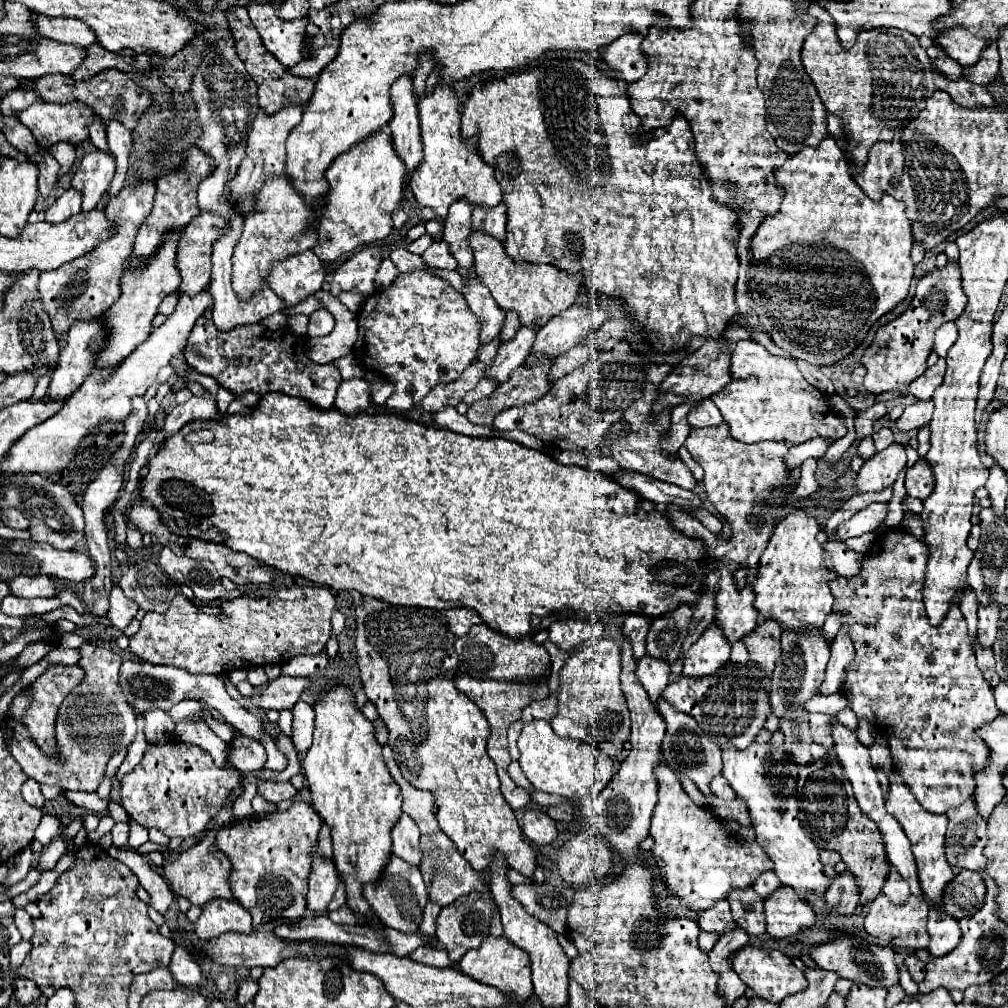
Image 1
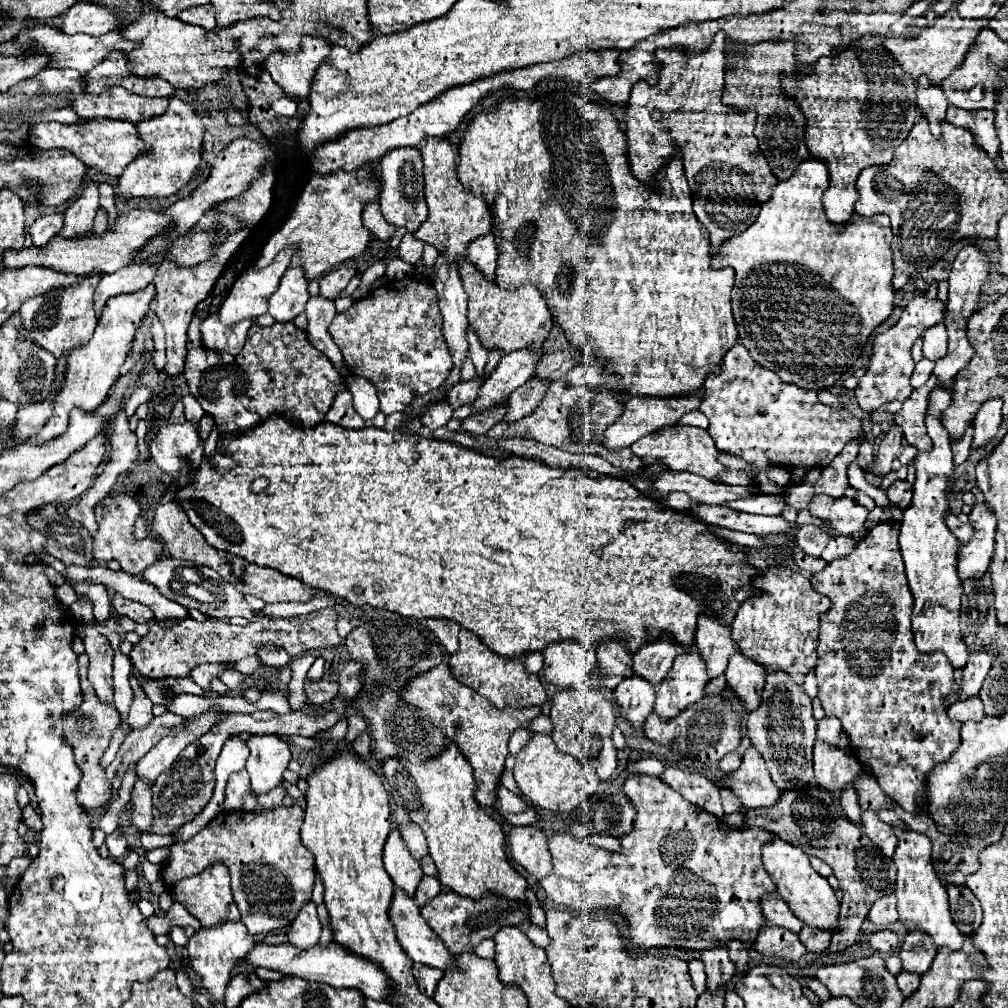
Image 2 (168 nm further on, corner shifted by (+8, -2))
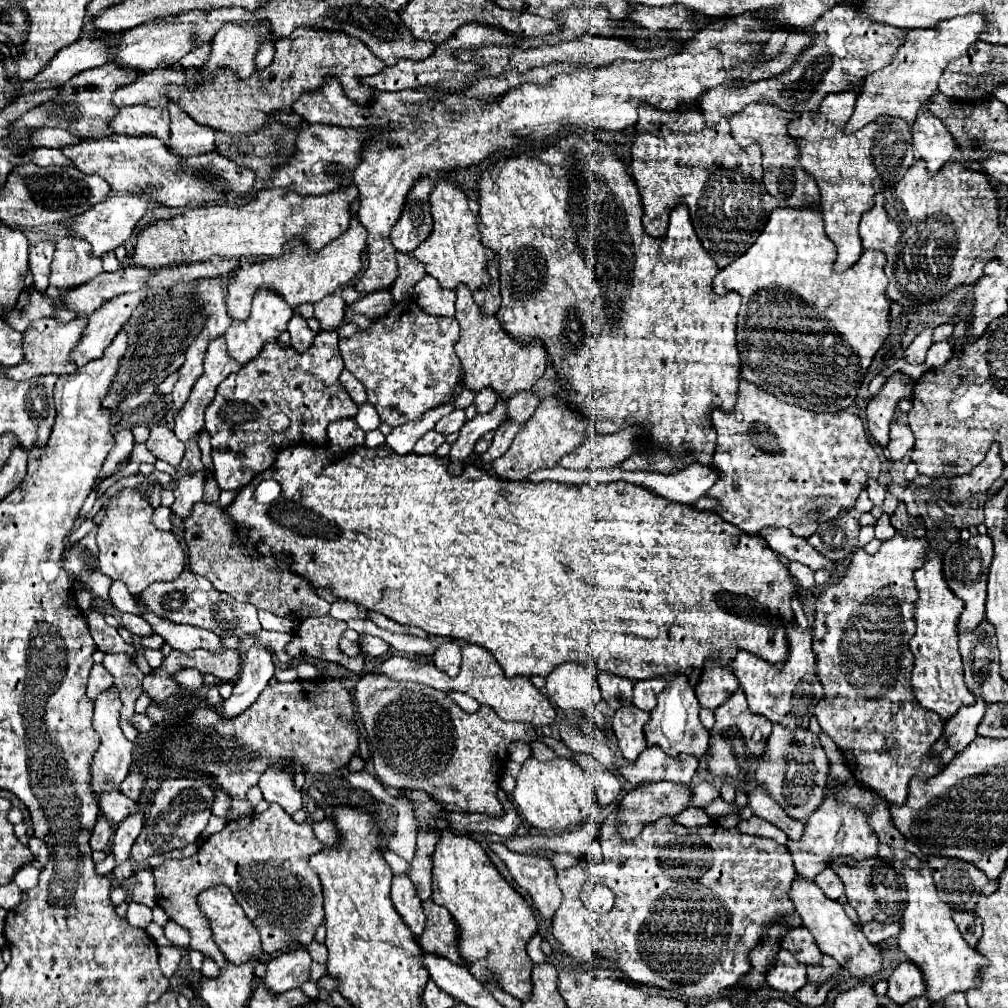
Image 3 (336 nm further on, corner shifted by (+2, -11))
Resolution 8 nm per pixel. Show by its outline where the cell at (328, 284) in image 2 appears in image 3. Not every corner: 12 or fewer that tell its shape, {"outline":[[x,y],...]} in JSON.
{"outline":[[338,292],[314,304],[320,330],[338,330],[344,320],[344,300]]}

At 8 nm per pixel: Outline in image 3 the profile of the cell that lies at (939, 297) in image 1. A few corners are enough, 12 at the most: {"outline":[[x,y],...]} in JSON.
{"outline":[[894,374],[868,402],[868,430],[886,448],[890,422],[912,384]]}

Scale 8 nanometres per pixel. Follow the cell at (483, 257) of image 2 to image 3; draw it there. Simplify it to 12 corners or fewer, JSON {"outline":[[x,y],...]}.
{"outline":[[488,264],[490,286],[472,294],[484,316],[500,308],[498,264]]}

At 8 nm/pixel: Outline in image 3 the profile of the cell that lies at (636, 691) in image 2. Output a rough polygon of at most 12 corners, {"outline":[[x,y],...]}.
{"outline":[[634,706],[616,710],[612,732],[622,756],[634,762],[646,748],[648,712]]}

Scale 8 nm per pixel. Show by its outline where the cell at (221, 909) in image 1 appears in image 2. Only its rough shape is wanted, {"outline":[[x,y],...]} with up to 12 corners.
{"outline":[[242,921],[200,927],[188,941],[212,1001],[252,949]]}

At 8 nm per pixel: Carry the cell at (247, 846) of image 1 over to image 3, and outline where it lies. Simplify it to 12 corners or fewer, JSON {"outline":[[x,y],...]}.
{"outline":[[278,804],[152,868],[190,950],[228,960],[198,894],[230,886],[264,952],[324,922],[324,844]]}

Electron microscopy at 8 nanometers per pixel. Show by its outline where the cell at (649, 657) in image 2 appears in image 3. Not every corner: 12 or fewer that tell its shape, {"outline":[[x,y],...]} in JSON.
{"outline":[[664,678],[634,682],[632,704],[652,712],[656,694],[666,686]]}

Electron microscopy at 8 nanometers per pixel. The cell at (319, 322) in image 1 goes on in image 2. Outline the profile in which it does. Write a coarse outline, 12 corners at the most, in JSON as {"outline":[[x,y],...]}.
{"outline":[[310,297],[306,333],[310,343],[348,375],[342,353],[328,333],[334,301]]}

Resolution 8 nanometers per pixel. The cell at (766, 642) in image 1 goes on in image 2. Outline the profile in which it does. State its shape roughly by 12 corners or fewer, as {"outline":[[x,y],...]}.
{"outline":[[736,649],[726,681],[746,701],[760,705],[764,667],[744,659]]}

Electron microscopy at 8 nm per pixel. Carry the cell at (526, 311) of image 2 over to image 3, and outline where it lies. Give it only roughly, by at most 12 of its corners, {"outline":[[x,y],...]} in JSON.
{"outline":[[456,288],[464,388],[504,400],[544,374],[542,344],[520,344]]}

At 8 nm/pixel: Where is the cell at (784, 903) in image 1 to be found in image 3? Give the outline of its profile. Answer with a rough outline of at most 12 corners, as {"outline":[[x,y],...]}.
{"outline":[[780,950],[766,974],[770,988],[794,994],[806,984],[806,966]]}

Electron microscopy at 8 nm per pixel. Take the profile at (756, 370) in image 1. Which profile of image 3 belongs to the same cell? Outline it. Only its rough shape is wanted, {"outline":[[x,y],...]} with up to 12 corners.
{"outline":[[740,380],[706,496],[808,538],[882,466],[856,414]]}

